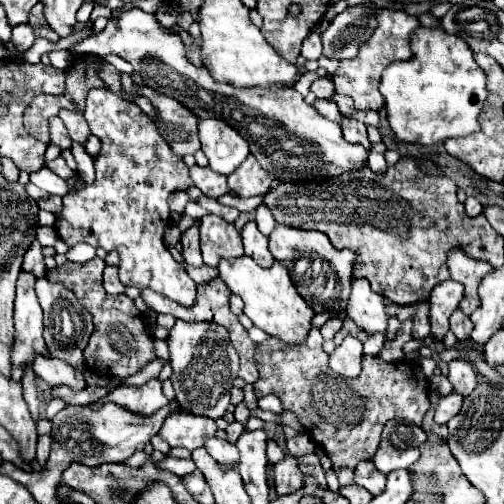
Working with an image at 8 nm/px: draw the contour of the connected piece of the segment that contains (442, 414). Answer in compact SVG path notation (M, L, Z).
M453 392L449 396L441 396L437 406L435 406L435 422L437 424L447 424L463 406L463 396Z

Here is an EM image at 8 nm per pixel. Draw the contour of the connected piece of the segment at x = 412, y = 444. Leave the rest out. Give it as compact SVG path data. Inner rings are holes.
M389 420L383 428L379 450L373 458L379 472L389 474L395 468L409 468L419 458L419 446L427 440L421 426L405 420Z

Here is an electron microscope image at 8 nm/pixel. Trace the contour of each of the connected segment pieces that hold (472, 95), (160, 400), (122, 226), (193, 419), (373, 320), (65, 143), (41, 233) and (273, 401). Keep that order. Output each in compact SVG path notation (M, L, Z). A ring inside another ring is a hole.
M419 26L415 30L415 36L411 36L411 52L413 56L409 60L395 62L387 70L383 70L383 80L379 88L385 96L387 118L397 140L431 146L437 142L445 142L447 138L467 136L479 130L477 116L487 98L485 72L475 62L471 48L467 48L467 42L457 34L443 32L441 26Z
M151 378L143 386L121 386L121 388L115 388L109 396L99 400L91 408L97 410L105 402L115 402L115 404L131 410L131 412L137 412L139 416L151 416L153 412L157 412L163 406L167 406L169 400L161 392L161 380L159 378Z
M95 88L89 92L85 118L89 120L91 132L95 132L95 136L101 140L101 150L95 156L95 182L85 184L83 190L71 190L63 196L59 236L67 246L85 242L93 248L103 248L105 252L117 250L120 256L119 278L125 286L135 286L139 290L151 288L153 292L165 294L183 306L191 306L195 302L197 284L173 260L163 242L163 234L169 224L167 198L171 192L189 190L193 186L189 178L189 168L181 158L171 154L167 142L159 136L155 124L149 120L147 114L141 112L139 106L125 102L113 92L107 92L107 88Z
M173 412L167 416L163 428L159 430L159 436L171 446L195 450L203 446L205 436L213 436L213 430L217 430L215 420L205 416L195 416L189 412Z
M351 278L351 296L347 300L345 312L359 328L363 328L367 334L385 334L387 316L383 308L383 298L369 288L367 280Z
M59 116L49 118L49 134L51 134L51 144L57 144L61 150L71 148L71 138L69 138L67 128Z
M39 226L39 228L37 228L37 240L39 240L39 244L43 244L43 246L53 246L59 238L57 238L53 226Z
M273 394L259 398L259 408L261 408L261 410L269 410L269 412L273 412L275 416L281 416L281 414L283 414L283 406L281 406L279 398L275 398Z

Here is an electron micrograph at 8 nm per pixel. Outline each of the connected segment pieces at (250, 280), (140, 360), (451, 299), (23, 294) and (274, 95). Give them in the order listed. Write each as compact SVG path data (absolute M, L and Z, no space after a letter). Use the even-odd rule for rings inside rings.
M241 256L235 260L221 260L219 274L229 290L243 298L243 312L251 318L251 322L267 332L269 336L279 338L283 344L303 344L307 332L311 330L311 320L315 316L313 308L299 296L295 284L291 282L287 268L281 262L275 262L271 268L261 268L249 256Z
M93 258L85 264L73 264L67 262L63 266L55 266L53 270L47 270L47 278L51 282L65 284L71 292L75 292L81 306L93 316L95 332L89 338L89 344L85 348L85 360L87 368L105 376L131 376L137 374L141 366L149 364L153 356L153 338L149 334L149 326L143 320L143 314L133 306L133 300L127 296L111 296L103 288L103 274L105 262L101 258Z
M445 280L433 288L429 296L431 304L429 322L431 322L431 338L435 342L441 342L445 338L449 330L449 316L459 306L461 298L463 298L463 284L455 280Z
M21 272L15 298L15 346L11 352L11 362L15 366L27 366L35 354L47 354L41 320L43 312L35 296L35 276Z
M137 8L123 10L97 34L93 34L95 38L85 38L71 50L75 54L87 52L95 56L117 54L143 76L145 86L179 100L201 120L217 118L227 122L249 142L251 154L275 180L311 182L367 166L367 150L361 144L349 144L343 140L341 126L317 114L313 106L307 106L295 88L271 88L271 92L261 92L261 88L235 88L231 84L217 82L207 68L197 68L185 58L187 48L181 38L159 26L153 14Z

